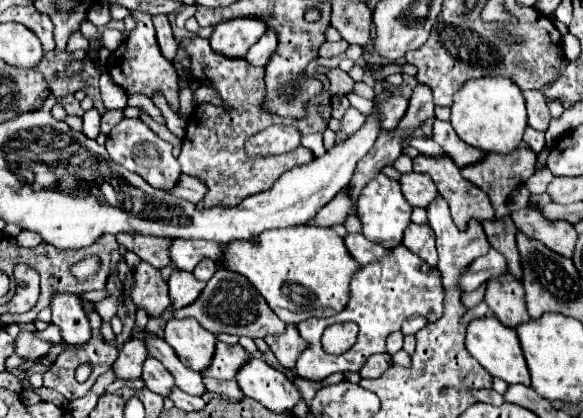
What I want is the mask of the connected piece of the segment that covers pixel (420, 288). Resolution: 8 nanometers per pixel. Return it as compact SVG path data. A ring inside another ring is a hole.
M404 244L396 246L384 260L372 262L364 268L360 268L352 282L350 282L350 302L348 306L330 318L310 318L300 324L296 324L300 336L310 344L302 356L296 362L296 374L300 378L312 380L312 382L322 382L326 376L334 372L360 372L360 368L366 364L368 356L372 354L384 354L386 352L386 338L400 330L402 322L412 316L412 314L422 314L428 318L428 322L436 322L442 316L442 306L444 306L444 288L440 282L440 272L436 268L430 268L424 260L420 260L416 254L412 254ZM334 322L356 322L358 324L358 338L356 344L340 354L340 356L330 356L322 350L320 338L326 326Z

